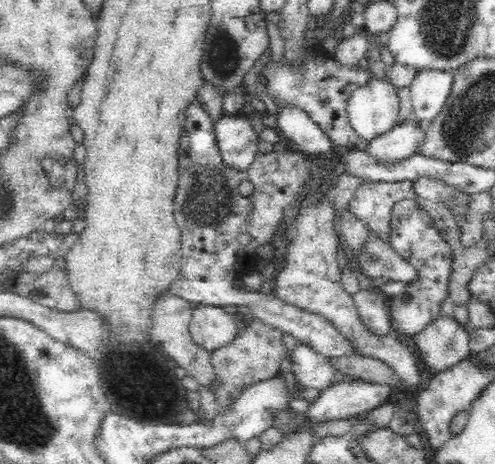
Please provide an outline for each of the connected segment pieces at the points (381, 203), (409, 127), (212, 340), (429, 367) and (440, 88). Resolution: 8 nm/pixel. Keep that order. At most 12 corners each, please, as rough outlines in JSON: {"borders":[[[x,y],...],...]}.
{"borders":[[[410,179],[363,181],[349,207],[387,240],[392,205],[417,197]],[[406,119],[371,140],[366,154],[398,164],[418,152],[424,131]],[[200,304],[191,312],[188,333],[211,354],[237,338],[234,315]],[[455,317],[438,321],[410,343],[422,376],[472,356]],[[420,70],[410,84],[415,117],[431,124],[442,112],[453,75]]]}

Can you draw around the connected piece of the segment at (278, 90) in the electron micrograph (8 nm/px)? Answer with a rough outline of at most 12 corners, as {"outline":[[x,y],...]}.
{"outline":[[322,50],[306,72],[283,59],[264,66],[268,94],[296,104],[336,146],[359,136],[348,100],[371,81]]}

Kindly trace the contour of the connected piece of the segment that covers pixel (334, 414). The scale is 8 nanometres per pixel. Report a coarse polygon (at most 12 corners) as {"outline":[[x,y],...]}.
{"outline":[[338,378],[306,413],[351,418],[385,403],[391,384]]}

